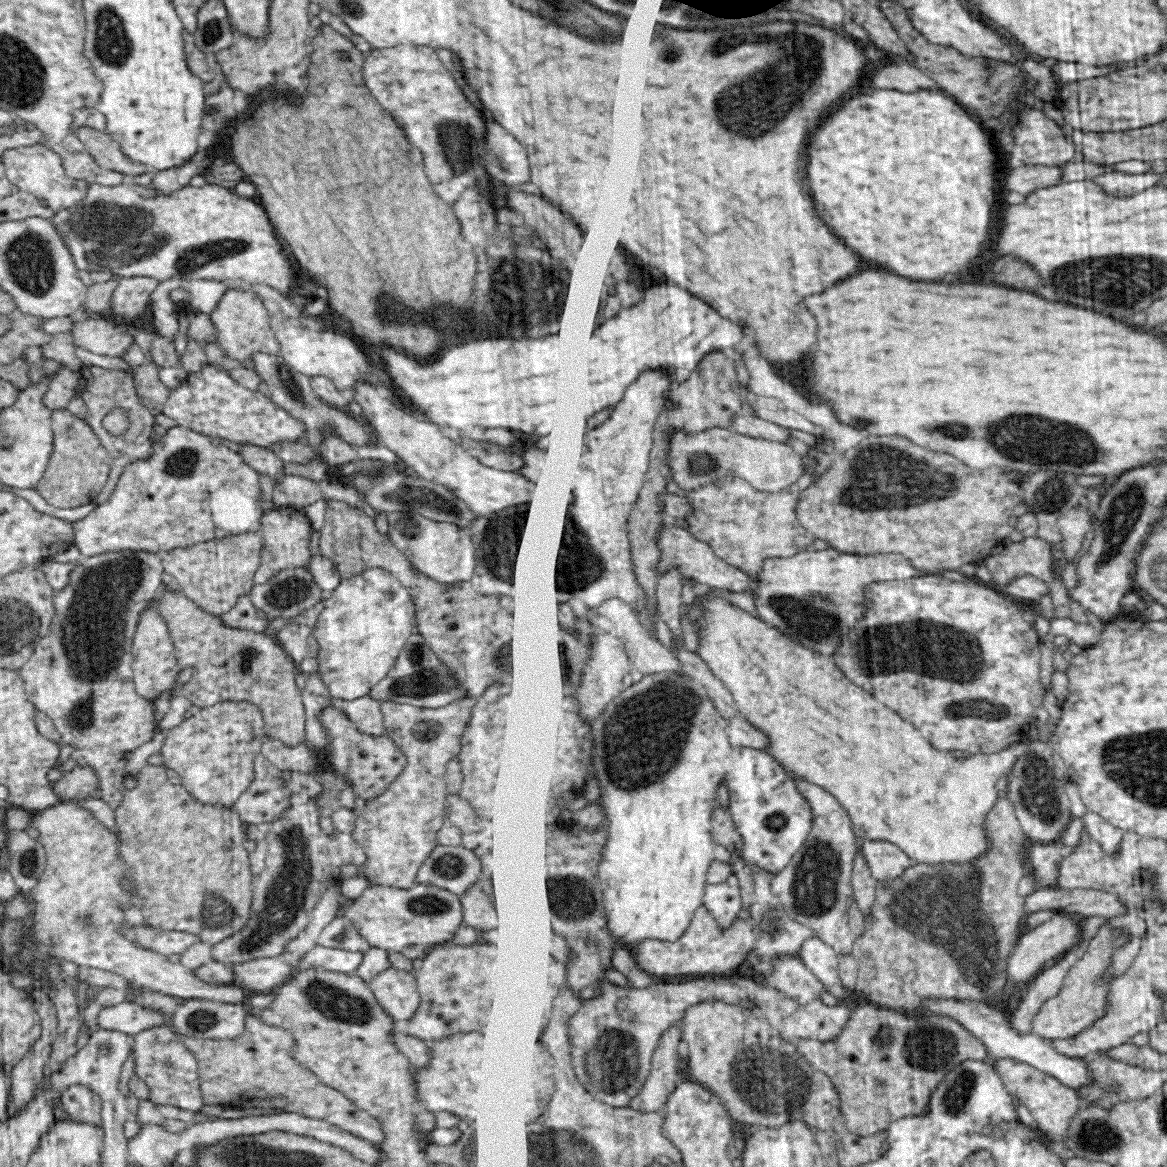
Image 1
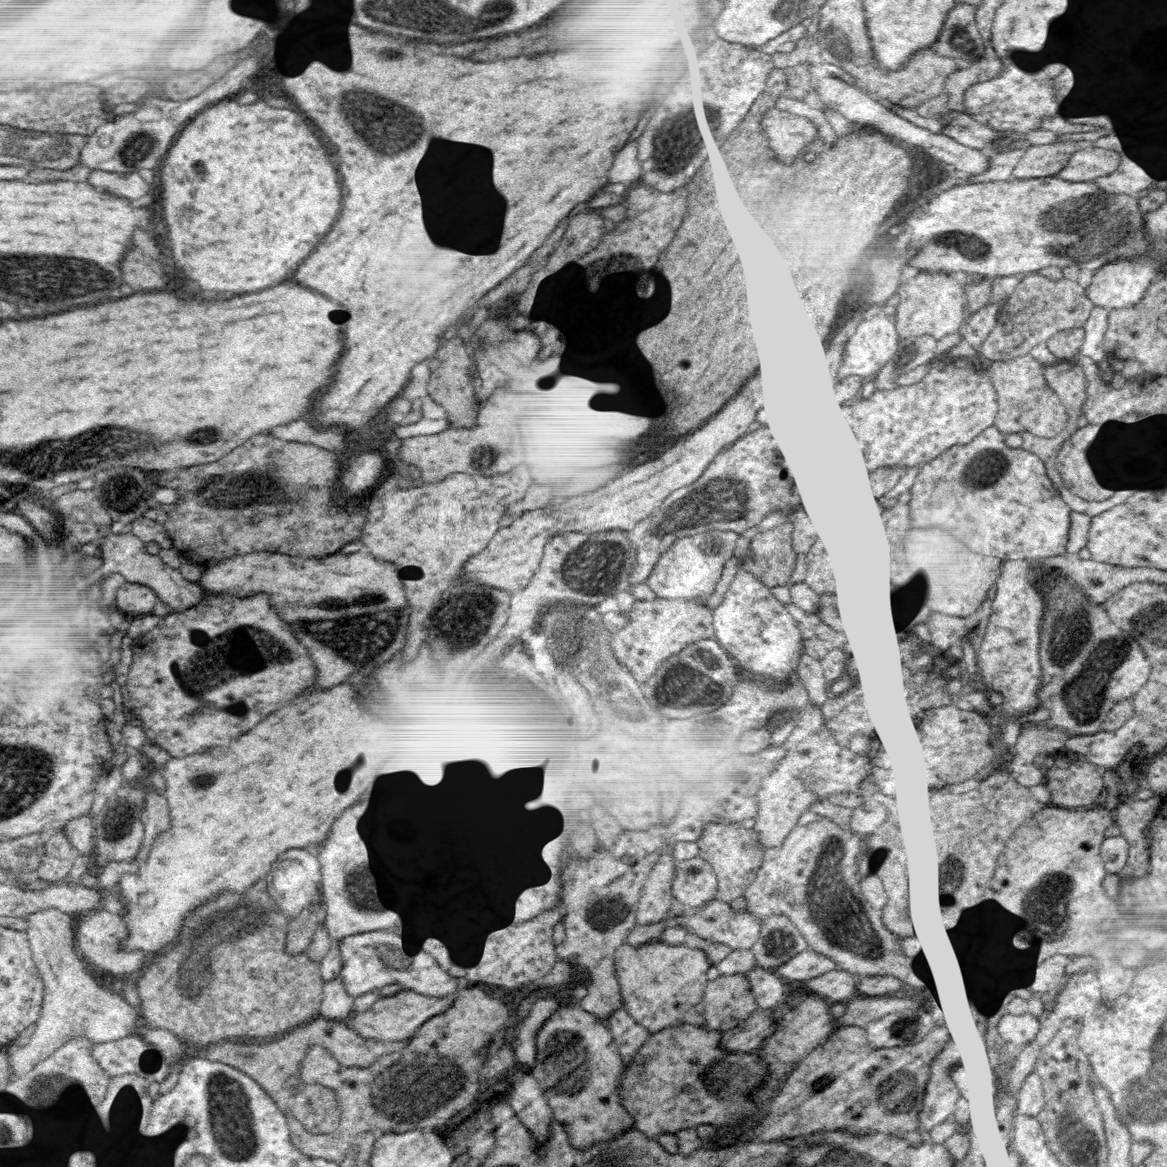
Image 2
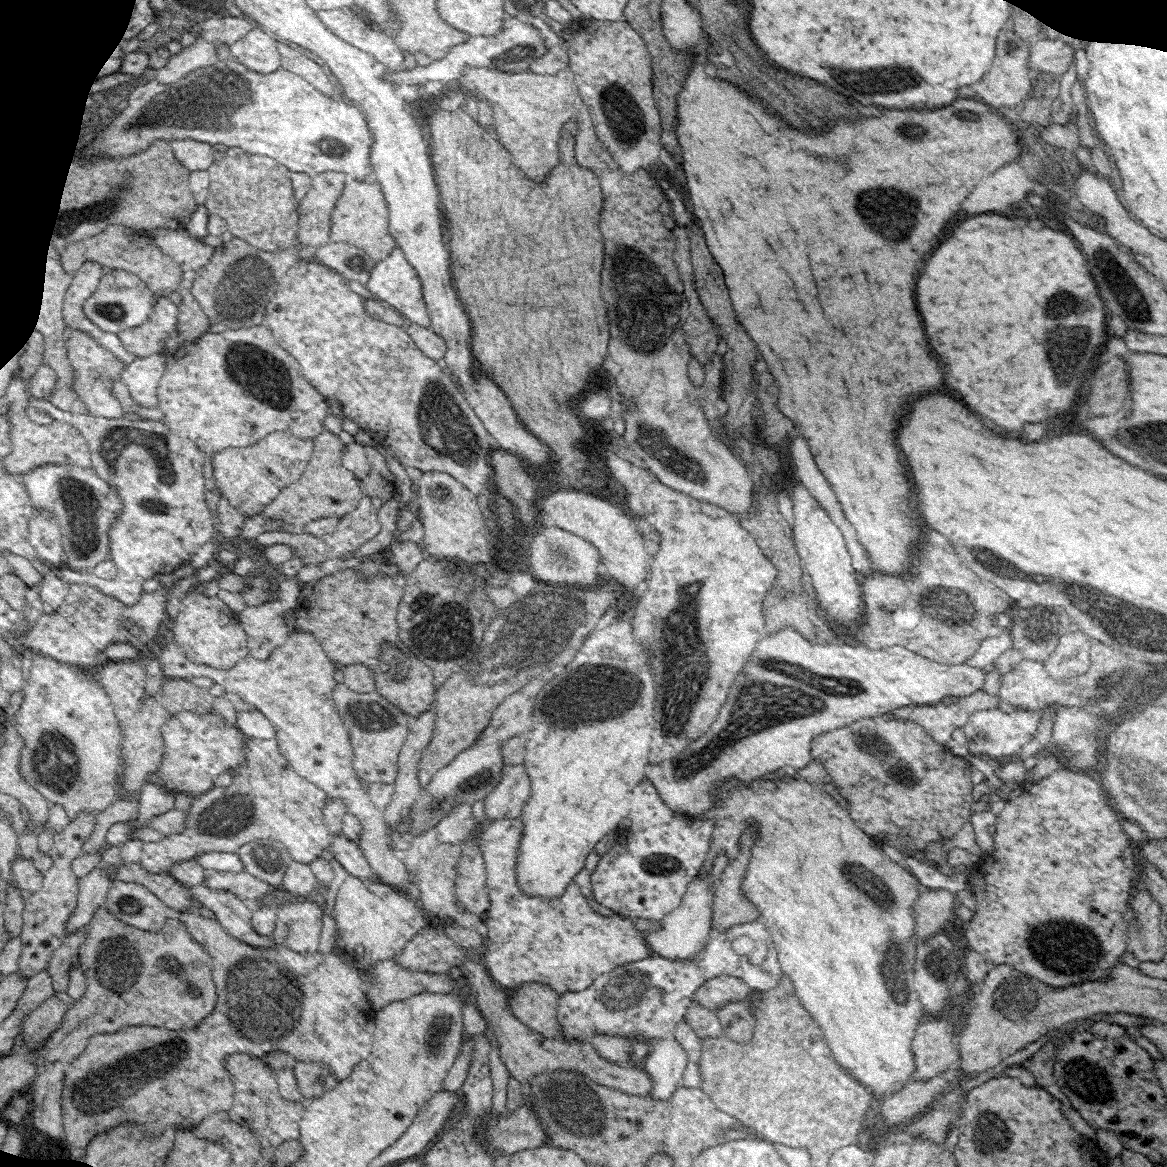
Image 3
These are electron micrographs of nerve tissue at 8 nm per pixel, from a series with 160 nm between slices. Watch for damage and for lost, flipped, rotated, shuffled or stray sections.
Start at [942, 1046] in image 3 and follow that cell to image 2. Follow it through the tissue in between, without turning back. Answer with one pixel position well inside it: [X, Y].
[101, 938]

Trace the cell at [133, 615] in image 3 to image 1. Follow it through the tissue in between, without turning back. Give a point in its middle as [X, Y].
[78, 783]

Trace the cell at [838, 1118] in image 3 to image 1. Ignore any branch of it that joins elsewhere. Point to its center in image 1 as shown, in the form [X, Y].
[944, 931]

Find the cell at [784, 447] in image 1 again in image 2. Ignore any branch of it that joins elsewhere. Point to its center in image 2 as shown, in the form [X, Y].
[495, 445]

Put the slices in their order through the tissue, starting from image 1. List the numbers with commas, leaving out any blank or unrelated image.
1, 2, 3

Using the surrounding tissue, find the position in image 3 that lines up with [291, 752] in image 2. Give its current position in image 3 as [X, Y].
[791, 821]

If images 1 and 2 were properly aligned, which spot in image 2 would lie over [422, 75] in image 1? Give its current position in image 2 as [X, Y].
[717, 78]

